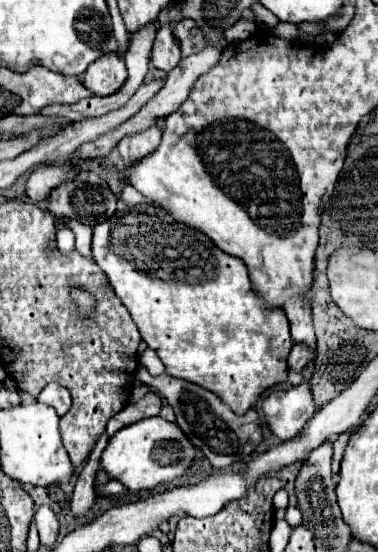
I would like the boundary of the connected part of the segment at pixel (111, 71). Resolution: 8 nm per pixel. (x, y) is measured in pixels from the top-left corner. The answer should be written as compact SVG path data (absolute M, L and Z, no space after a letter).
M116 53L102 55L86 69L82 83L98 97L112 95L122 87L122 83L126 83L126 65L122 63L122 57Z

